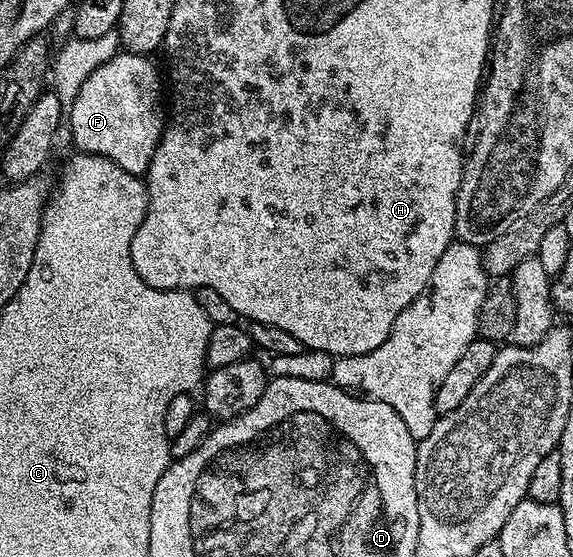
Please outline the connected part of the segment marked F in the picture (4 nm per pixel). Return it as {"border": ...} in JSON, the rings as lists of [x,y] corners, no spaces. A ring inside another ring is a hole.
{"border":[[[120,50],[113,58],[109,58],[109,62],[97,66],[97,70],[93,70],[89,78],[85,78],[81,90],[77,90],[77,98],[69,104],[71,140],[76,144],[79,152],[109,158],[117,162],[121,170],[134,176],[142,177],[146,173],[147,166],[159,145],[159,139],[163,137],[165,127],[165,104],[164,101],[163,104],[159,101],[162,96],[164,99],[165,84],[161,79],[161,72],[155,69],[153,61],[151,56],[138,56]]]}

